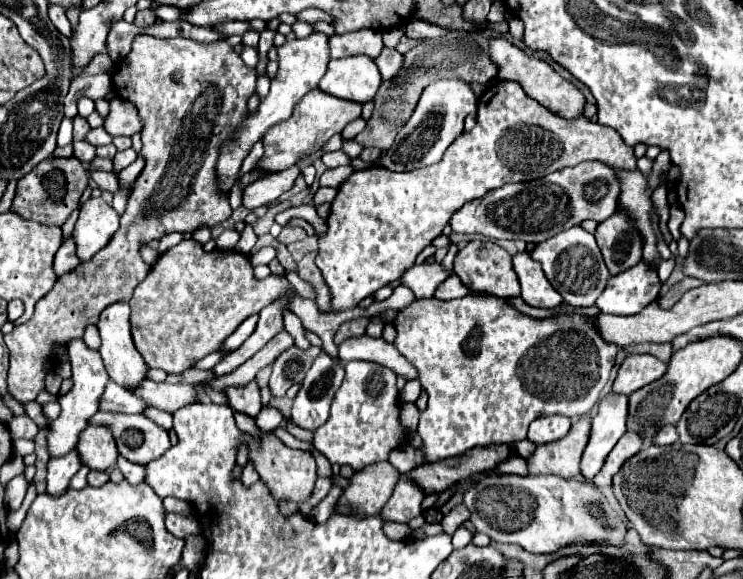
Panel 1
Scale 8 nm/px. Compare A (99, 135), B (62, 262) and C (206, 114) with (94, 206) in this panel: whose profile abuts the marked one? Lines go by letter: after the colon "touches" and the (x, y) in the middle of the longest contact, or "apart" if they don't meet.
A: apart
B: touches (75, 249)
C: touches (107, 244)

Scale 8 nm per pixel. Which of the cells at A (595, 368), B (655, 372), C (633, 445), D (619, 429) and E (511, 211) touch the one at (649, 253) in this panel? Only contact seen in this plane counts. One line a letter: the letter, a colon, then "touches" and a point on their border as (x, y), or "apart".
A: apart
B: apart
C: apart
D: apart
E: touches (620, 187)

